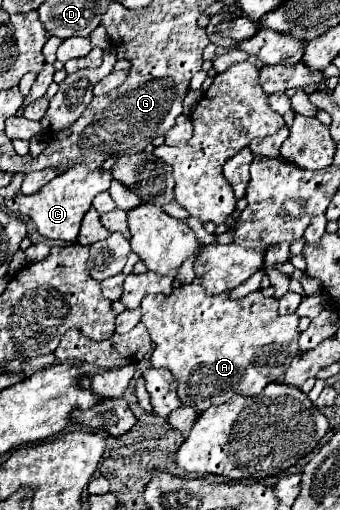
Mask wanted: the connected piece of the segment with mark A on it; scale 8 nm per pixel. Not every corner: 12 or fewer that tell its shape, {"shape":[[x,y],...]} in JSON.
{"shape":[[252,292],[150,294],[140,322],[184,406],[254,396],[298,316]]}

